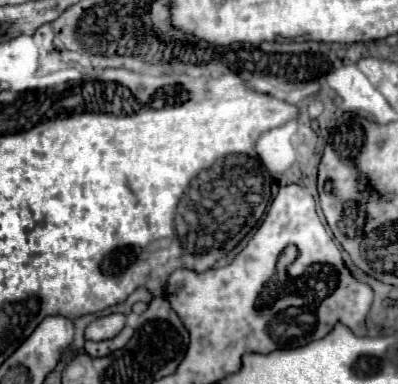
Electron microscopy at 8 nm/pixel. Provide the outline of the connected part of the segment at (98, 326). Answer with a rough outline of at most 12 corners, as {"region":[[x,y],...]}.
{"region":[[123,314],[93,320],[85,338],[99,342],[117,336],[125,326]]}

